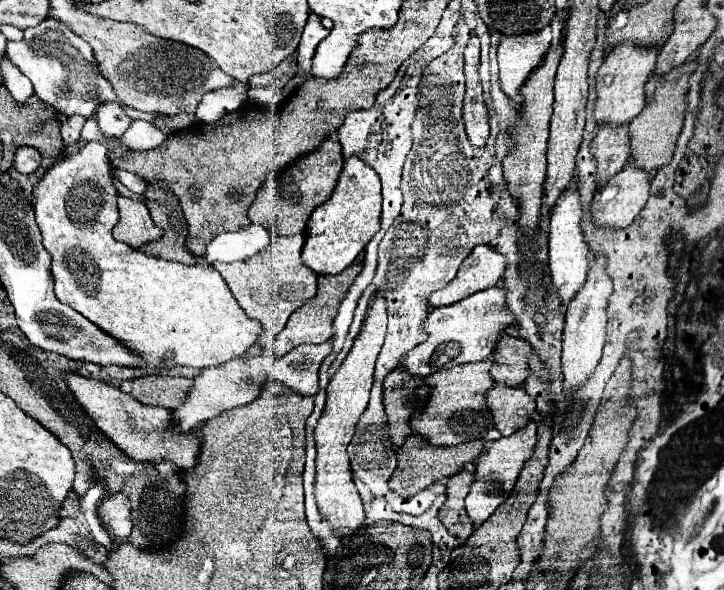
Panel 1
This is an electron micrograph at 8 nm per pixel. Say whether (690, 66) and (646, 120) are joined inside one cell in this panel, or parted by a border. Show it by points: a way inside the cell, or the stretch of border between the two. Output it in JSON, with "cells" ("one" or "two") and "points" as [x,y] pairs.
{"cells":"one","points":[[673,80]]}

